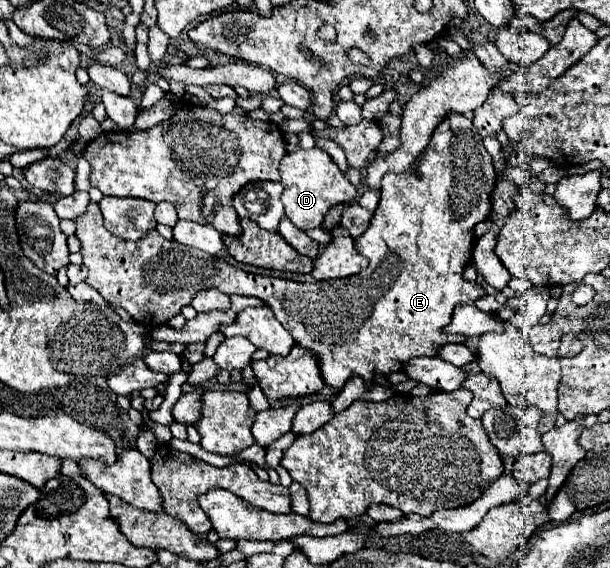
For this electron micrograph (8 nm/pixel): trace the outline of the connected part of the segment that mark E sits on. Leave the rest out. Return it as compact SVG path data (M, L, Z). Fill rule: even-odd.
M448 114L440 122L428 150L414 170L406 174L386 174L382 178L378 210L368 230L356 238L356 250L364 254L370 264L360 274L348 276L346 282L378 282L378 286L386 286L386 290L374 298L370 318L354 330L350 342L334 338L330 330L318 330L318 326L314 326L314 314L310 314L310 298L314 298L314 294L326 294L326 290L330 290L330 280L324 280L322 286L314 286L314 282L302 286L292 280L250 274L216 256L166 240L156 230L130 242L104 228L102 212L94 202L86 214L78 216L74 222L84 266L88 268L86 284L96 288L106 302L124 308L134 322L140 322L148 330L158 328L180 314L180 308L190 304L194 296L206 288L216 288L228 296L256 296L272 308L274 316L294 336L296 344L320 356L324 382L342 390L354 372L362 376L366 384L372 384L374 372L386 376L400 370L402 362L410 358L436 356L436 348L442 346L442 342L462 344L466 340L462 336L444 334L442 328L450 324L456 304L474 304L476 298L484 296L484 290L476 282L466 282L462 278L462 270L472 250L470 232L490 214L490 192L494 184L496 170L492 158L472 122L460 114Z

